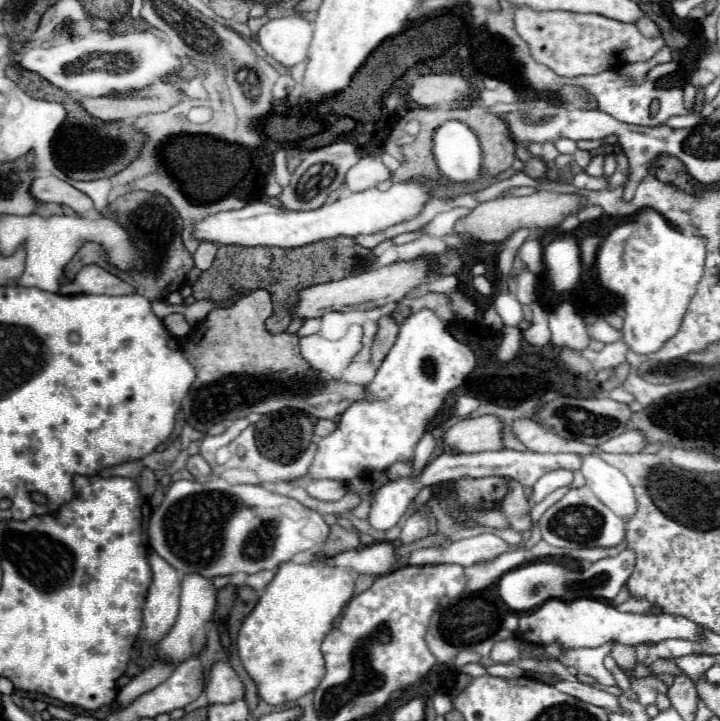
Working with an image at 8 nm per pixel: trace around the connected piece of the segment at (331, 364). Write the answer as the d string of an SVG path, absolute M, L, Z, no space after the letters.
M353 326L345 338L337 342L329 342L319 338L317 334L305 336L299 340L299 350L305 360L309 360L309 366L317 372L329 374L331 378L339 380L345 366L351 362L351 358L361 350L361 326Z

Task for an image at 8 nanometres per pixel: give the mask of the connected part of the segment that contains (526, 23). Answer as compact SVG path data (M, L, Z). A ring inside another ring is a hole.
M519 6L513 10L513 22L517 34L529 44L533 60L563 78L599 74L631 62L647 62L665 46L663 38L645 38L635 24L625 24L599 14L575 14L561 10L537 12L533 8Z

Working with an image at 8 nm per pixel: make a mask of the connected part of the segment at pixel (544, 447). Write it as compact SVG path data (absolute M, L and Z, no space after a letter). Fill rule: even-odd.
M517 418L513 420L511 430L517 436L517 440L523 442L525 448L531 452L577 452L577 454L593 452L593 448L587 444L547 444L547 442L563 442L563 438L557 436L553 430L543 428L535 420Z

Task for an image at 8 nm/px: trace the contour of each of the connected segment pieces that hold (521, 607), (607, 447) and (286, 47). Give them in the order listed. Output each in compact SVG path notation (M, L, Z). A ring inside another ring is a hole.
M623 550L617 558L599 560L591 568L581 572L571 572L569 568L555 562L533 562L507 572L499 580L497 588L501 600L513 612L531 612L541 604L545 604L545 600L579 600L581 596L613 600L625 586L627 578L631 576L633 566L635 566L635 554L631 550Z
M627 430L621 436L615 436L613 440L607 440L601 446L595 446L597 452L611 452L611 454L621 454L621 452L641 452L645 448L645 438L641 432Z
M299 14L271 20L257 32L257 40L263 50L287 68L307 58L311 38L313 26Z

